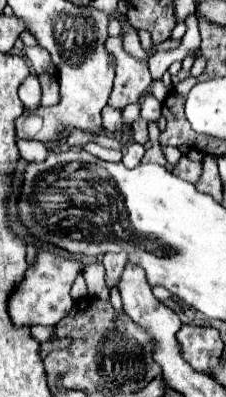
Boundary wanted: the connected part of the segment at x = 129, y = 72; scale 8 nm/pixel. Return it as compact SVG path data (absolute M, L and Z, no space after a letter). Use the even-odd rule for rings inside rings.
M109 37L105 41L105 49L115 61L115 83L113 83L113 91L107 105L115 109L123 109L125 105L135 103L151 83L149 67L147 63L127 57L119 37Z

